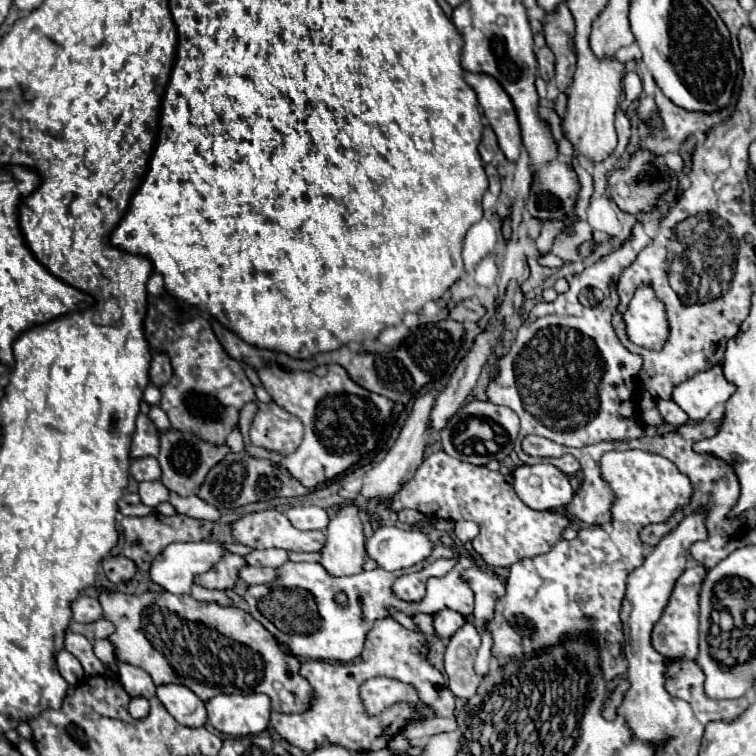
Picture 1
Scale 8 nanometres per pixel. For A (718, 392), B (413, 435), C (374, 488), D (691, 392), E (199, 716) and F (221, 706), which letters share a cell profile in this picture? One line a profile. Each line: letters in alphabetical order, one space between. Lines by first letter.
A D
B C
E
F

